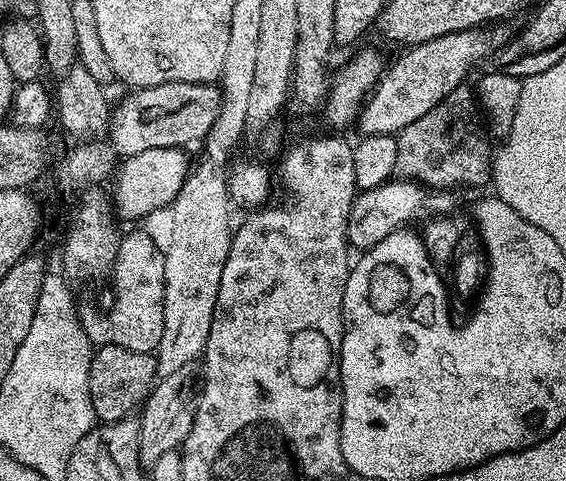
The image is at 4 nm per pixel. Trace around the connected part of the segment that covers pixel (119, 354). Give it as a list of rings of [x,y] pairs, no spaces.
[[[102,345],[94,348],[91,359],[91,403],[98,422],[124,421],[136,414],[158,380],[157,359],[153,353],[127,351],[127,347]]]

